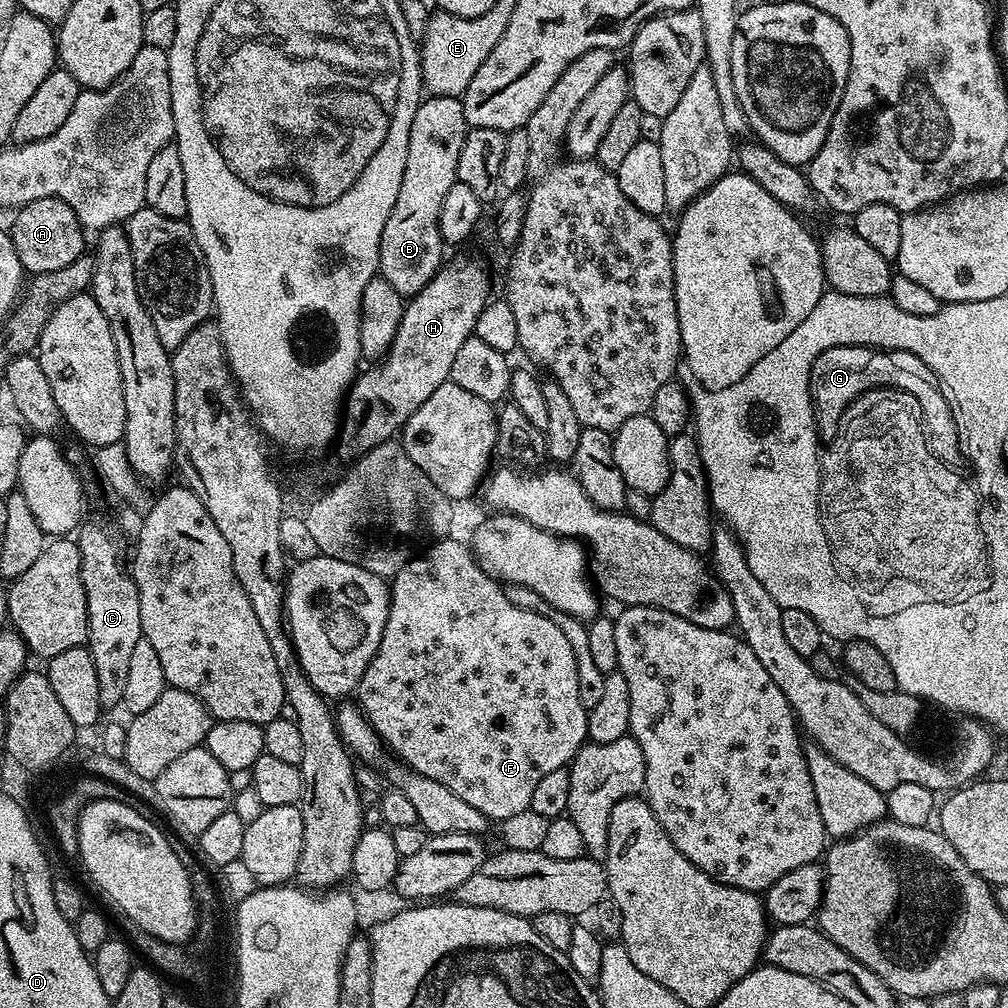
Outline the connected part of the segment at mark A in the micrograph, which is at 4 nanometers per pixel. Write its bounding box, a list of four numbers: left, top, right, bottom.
[10,198,86,273]

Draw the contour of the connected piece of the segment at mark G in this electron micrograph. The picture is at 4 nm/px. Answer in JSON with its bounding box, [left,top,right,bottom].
[810,346,965,466]

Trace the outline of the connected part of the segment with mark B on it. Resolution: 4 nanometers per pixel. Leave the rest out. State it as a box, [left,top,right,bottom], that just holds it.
[378,96,468,298]

